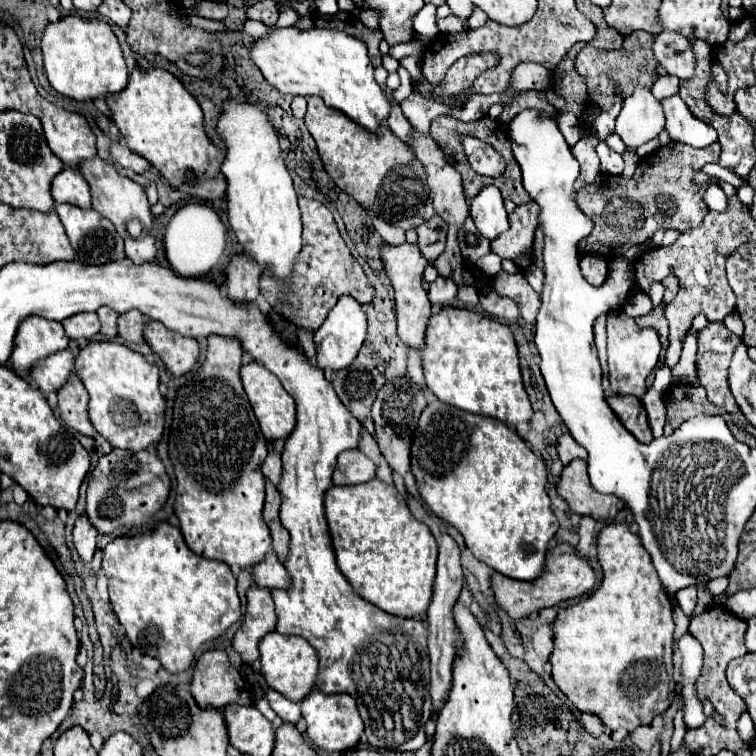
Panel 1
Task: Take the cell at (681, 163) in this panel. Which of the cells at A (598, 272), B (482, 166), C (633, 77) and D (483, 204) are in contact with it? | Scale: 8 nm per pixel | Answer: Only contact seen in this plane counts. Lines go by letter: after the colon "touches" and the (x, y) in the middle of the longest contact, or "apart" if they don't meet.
A: touches (596, 254)
B: apart
C: apart
D: apart

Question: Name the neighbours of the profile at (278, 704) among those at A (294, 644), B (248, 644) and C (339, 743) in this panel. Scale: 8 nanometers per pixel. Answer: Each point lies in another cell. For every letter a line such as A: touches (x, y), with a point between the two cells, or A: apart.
A: touches (285, 696)
B: apart
C: touches (300, 710)

